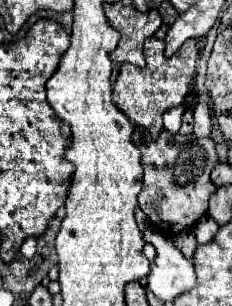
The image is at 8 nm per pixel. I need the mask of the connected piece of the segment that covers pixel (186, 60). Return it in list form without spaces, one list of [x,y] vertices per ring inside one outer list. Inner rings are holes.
[[[155,37],[149,38],[145,42],[145,68],[137,68],[133,64],[123,64],[119,70],[119,76],[113,84],[113,102],[115,106],[119,106],[123,110],[123,114],[135,122],[137,126],[143,126],[149,130],[149,134],[153,134],[153,138],[157,138],[157,134],[163,128],[163,112],[183,104],[189,86],[193,82],[195,76],[195,62],[197,62],[197,46],[195,40],[187,40],[183,44],[183,48],[173,54],[171,58],[165,58],[164,40]]]

